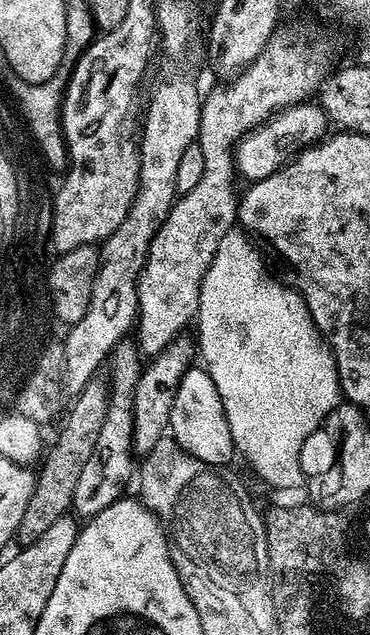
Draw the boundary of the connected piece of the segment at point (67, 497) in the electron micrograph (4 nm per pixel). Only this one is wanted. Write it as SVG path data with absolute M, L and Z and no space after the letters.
M88 379L83 382L80 394L72 401L72 406L63 414L64 426L52 445L52 450L44 459L44 467L38 471L34 495L30 495L30 503L26 503L26 511L22 511L22 523L18 527L16 537L21 546L34 543L38 535L43 535L59 517L65 516L72 508L74 499L74 483L78 483L78 475L82 475L82 467L86 467L86 459L94 452L94 443L98 443L98 431L102 431L102 419L106 419L110 385L107 380Z

